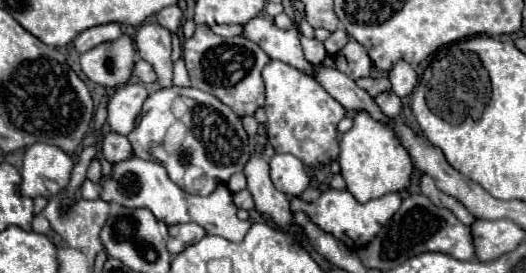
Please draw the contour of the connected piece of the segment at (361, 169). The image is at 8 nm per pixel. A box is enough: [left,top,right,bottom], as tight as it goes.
[338,112,412,204]

